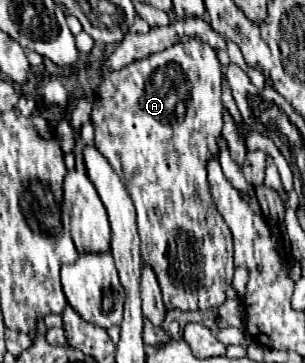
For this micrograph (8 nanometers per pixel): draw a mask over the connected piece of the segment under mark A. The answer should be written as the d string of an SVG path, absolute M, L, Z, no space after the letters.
M195 37L165 49L163 55L149 55L121 71L107 73L95 91L91 111L95 145L119 175L137 209L141 257L143 263L155 271L167 309L203 311L219 307L233 279L233 235L213 205L205 169L209 157L219 153L217 139L223 127L221 79L221 63L215 49Z

